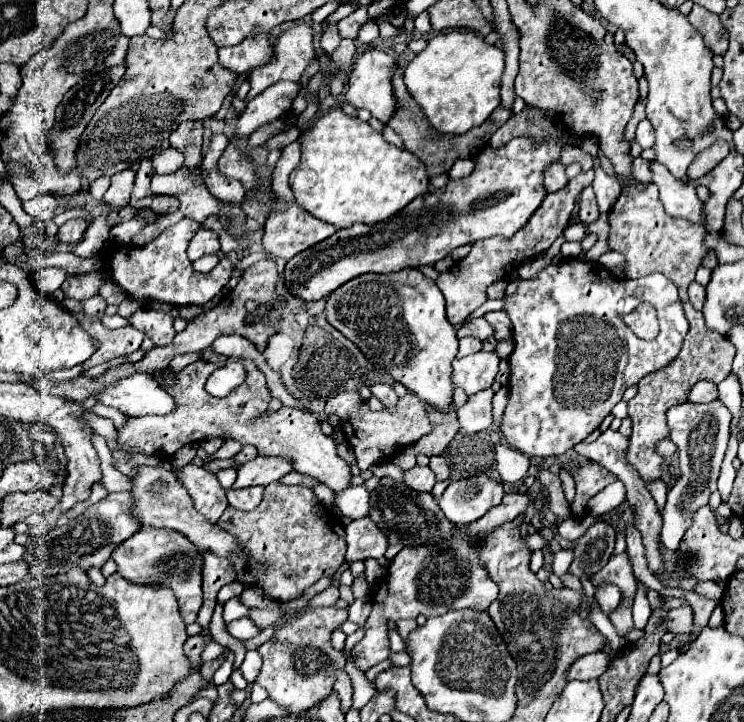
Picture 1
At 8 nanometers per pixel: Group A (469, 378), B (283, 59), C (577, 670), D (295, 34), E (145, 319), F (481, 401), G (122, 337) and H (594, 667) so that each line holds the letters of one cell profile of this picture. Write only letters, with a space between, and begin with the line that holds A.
A
B D
C H
E
F
G

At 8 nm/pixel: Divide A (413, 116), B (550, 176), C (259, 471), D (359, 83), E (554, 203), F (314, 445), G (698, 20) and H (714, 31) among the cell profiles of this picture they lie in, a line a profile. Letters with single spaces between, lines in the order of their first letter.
A
B
C
D
E
F
G H

